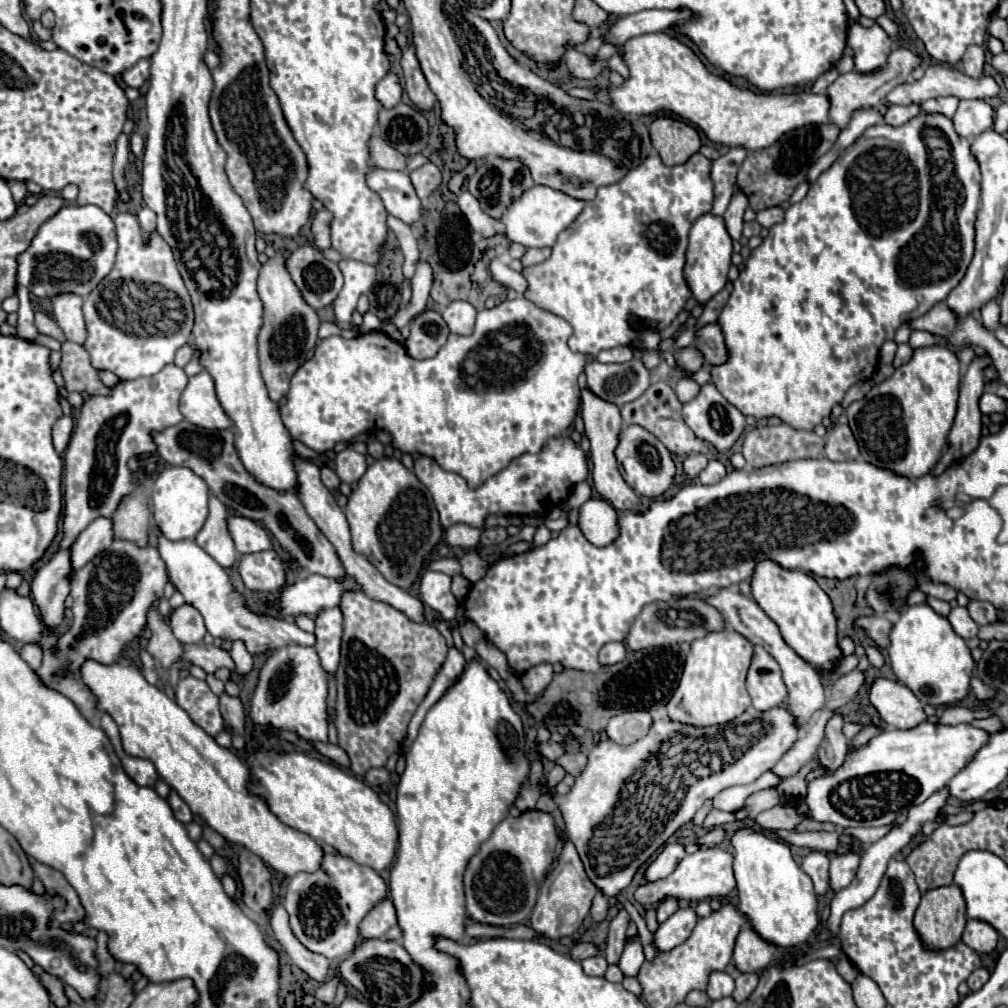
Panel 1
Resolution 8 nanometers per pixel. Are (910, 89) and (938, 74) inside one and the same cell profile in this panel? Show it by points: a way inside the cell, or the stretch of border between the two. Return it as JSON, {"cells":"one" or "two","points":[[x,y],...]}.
{"cells":"one","points":[[925,87]]}

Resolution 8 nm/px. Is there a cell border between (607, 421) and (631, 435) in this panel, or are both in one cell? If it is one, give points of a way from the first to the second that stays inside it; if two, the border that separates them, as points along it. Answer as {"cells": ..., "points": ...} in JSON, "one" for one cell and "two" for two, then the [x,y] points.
{"cells":"two","points":[[625,425],[619,435],[619,444],[615,449],[615,457],[625,483],[640,496]]}

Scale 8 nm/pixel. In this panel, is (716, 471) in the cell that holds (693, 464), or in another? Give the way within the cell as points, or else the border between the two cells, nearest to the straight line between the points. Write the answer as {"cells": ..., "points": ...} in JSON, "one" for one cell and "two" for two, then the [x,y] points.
{"cells":"two","points":[[697,481],[699,473],[703,471],[705,467],[707,467],[709,457]]}

